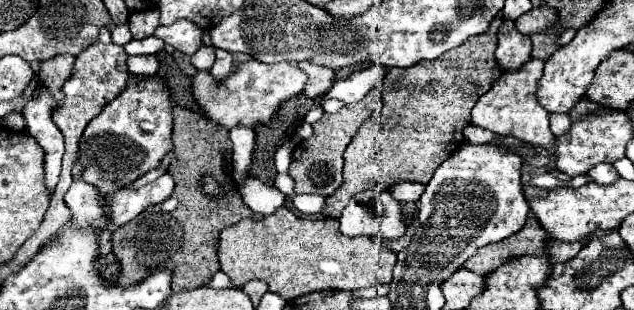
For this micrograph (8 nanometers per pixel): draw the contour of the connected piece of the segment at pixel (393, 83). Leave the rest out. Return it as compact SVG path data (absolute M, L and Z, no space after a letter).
M497 16L489 30L481 36L469 38L459 46L459 50L449 50L443 54L443 58L431 60L431 62L417 62L411 68L391 68L387 76L383 78L381 92L383 92L383 108L381 112L369 116L349 142L345 150L345 166L343 166L343 184L335 194L331 194L325 200L325 208L321 210L323 216L329 218L339 218L343 208L347 206L349 198L355 194L367 190L367 188L377 188L377 190L387 190L399 180L407 182L419 182L427 184L431 180L431 174L435 172L435 166L439 162L445 162L461 144L463 144L463 128L471 122L471 108L475 106L477 98L483 96L493 82L501 76L501 70L497 68L495 62L495 48L497 48L497 30L501 26L501 16Z

